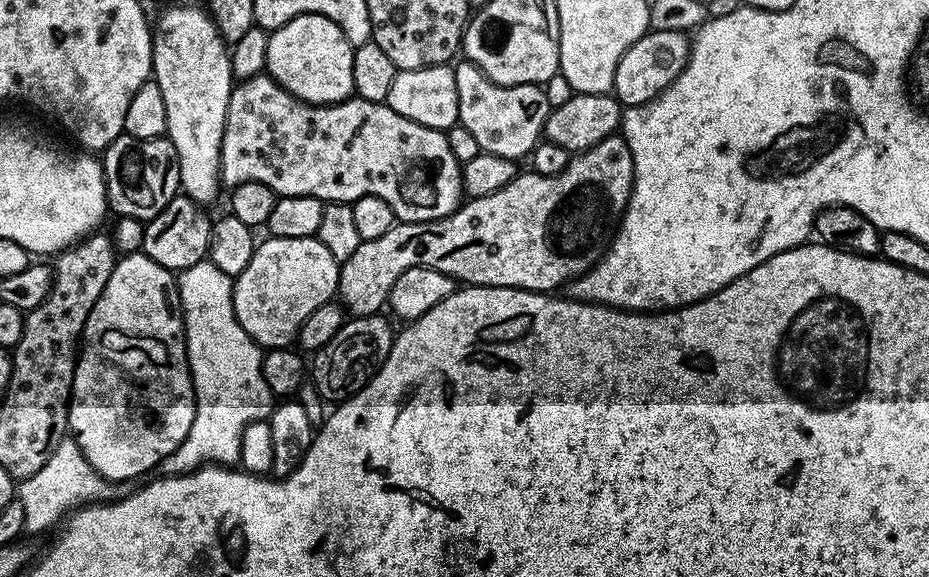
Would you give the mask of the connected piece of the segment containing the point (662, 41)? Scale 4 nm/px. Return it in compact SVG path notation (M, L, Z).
M674 30L661 32L649 31L626 54L622 54L622 62L618 62L618 70L614 74L612 92L621 105L637 108L639 104L649 104L657 99L682 74L685 62L688 61L690 40L685 33Z

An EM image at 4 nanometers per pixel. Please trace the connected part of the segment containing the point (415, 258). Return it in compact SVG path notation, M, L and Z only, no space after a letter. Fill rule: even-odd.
M623 135L607 136L600 144L596 144L590 150L573 155L568 161L566 170L562 170L558 174L543 176L531 170L521 171L514 181L515 187L520 187L520 192L494 190L494 194L473 196L467 202L461 203L455 212L451 212L449 216L444 216L440 220L414 222L413 224L397 222L393 228L386 230L386 234L382 234L382 238L361 240L358 250L354 250L354 254L350 254L350 258L342 261L340 264L340 287L338 289L339 303L353 317L377 315L387 305L388 295L394 286L394 282L398 282L398 278L402 278L402 274L411 268L433 268L464 286L475 286L477 288L521 288L527 292L555 293L557 290L560 290L556 288L562 287L564 283L565 287L569 282L575 280L577 276L583 276L604 255L612 237L618 231L618 225L628 205L628 199L632 193L633 174L634 158L630 154L630 146L624 141Z

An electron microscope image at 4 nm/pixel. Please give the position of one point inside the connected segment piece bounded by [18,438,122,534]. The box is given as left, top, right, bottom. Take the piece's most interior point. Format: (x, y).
(67, 482)

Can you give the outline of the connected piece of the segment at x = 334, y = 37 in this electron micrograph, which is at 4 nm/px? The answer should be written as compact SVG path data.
M318 14L295 16L269 35L266 72L307 104L341 104L354 93L353 51L346 34L330 18Z

